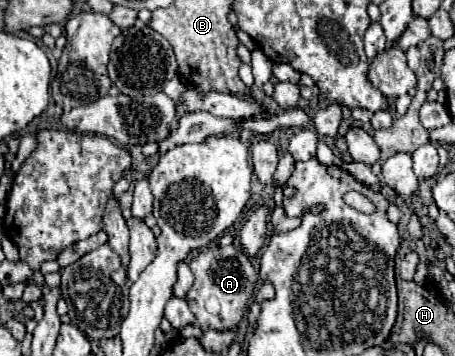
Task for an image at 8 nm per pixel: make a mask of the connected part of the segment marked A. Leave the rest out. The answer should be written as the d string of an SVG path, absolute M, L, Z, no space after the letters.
M210 245L200 253L196 253L188 265L190 265L190 271L194 273L194 285L186 293L186 301L196 317L192 325L200 327L202 331L234 329L244 315L244 309L252 297L252 291L258 279L258 273L252 267L246 253L236 245L228 245L228 247Z

